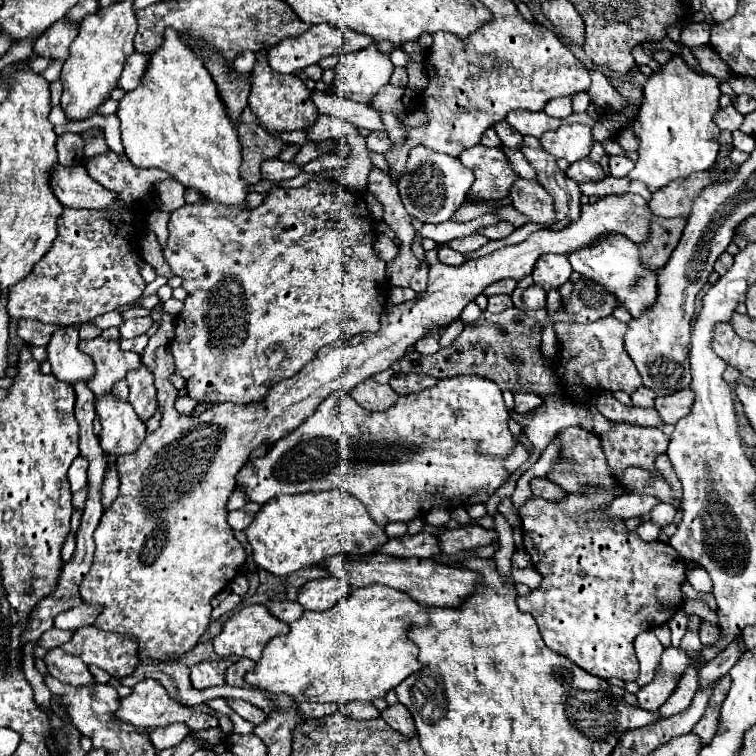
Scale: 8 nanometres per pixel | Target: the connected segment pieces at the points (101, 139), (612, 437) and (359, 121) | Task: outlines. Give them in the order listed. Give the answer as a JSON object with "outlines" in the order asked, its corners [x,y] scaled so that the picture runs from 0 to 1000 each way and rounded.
{"outlines":[[[[123,169],[123,172],[115,172],[110,177],[112,183],[112,209],[115,206],[128,206],[128,201],[139,201],[142,198],[142,190],[139,190],[139,180],[131,169]]],[[[813,558],[811,566],[792,579],[811,630],[832,616],[858,622],[861,630],[866,630],[866,606],[882,598],[888,582],[888,577],[877,574],[874,566],[835,563],[827,558]]],[[[414,122],[414,138],[422,143],[425,151],[440,151],[440,153],[454,156],[488,175],[496,175],[496,172],[509,175],[512,172],[504,159],[504,151],[485,138],[475,138],[475,135],[467,135],[459,130],[440,130],[430,122]]]]}

